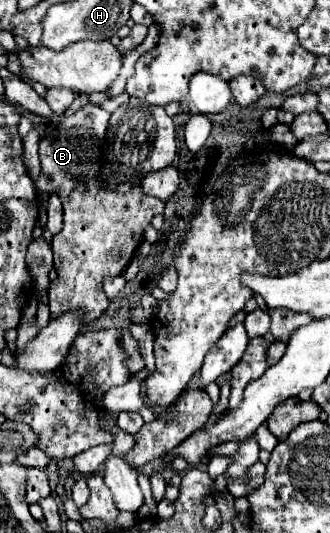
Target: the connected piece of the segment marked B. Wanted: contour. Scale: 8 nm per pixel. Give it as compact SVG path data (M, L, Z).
M87 104L73 116L61 116L57 128L45 136L39 144L41 174L35 182L39 192L53 192L63 202L63 230L53 236L51 248L55 258L57 280L49 284L49 308L51 320L71 312L73 308L85 308L85 322L99 318L109 300L101 288L105 276L119 276L127 268L133 252L143 242L143 230L151 224L155 214L161 214L165 204L157 198L145 196L137 186L129 194L107 192L95 186L95 172L91 172L91 150L105 136L109 112L99 106Z

